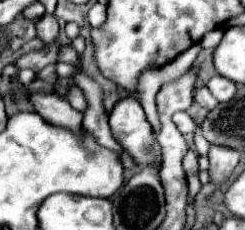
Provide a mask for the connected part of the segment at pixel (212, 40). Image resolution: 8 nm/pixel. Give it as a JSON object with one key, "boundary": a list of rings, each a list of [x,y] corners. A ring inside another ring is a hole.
{"boundary":[[[217,28],[213,32],[209,32],[207,36],[203,36],[203,40],[199,42],[203,48],[217,48],[217,44],[221,42],[221,36],[223,36],[223,30]]]}

